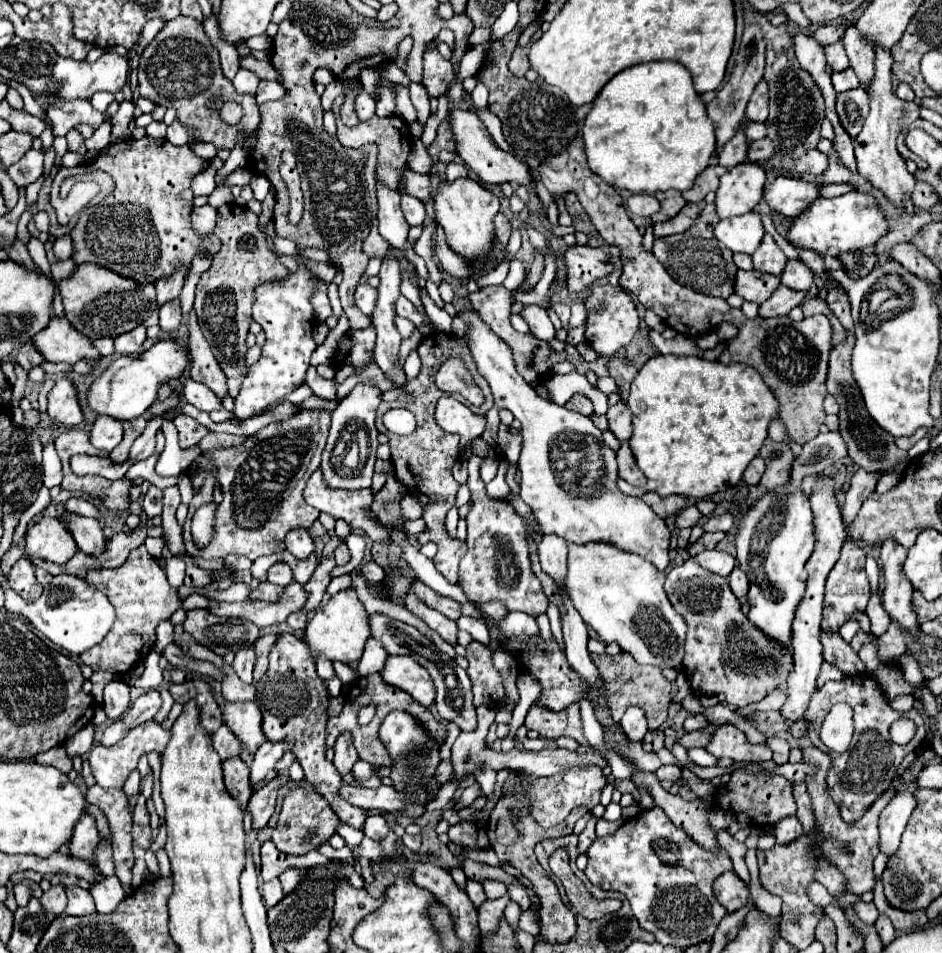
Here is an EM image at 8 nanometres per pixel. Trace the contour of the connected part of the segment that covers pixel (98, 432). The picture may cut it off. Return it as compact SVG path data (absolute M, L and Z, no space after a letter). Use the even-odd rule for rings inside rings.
M101 414L91 430L91 442L93 446L99 446L101 450L113 450L123 440L123 424L115 418L109 418Z

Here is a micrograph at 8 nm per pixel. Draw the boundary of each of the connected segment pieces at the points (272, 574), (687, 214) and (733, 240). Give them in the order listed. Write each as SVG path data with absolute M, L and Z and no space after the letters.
M277 562L269 568L269 582L277 584L277 586L289 586L293 582L293 574L291 568L285 562Z
M705 200L697 202L697 204L687 204L675 218L661 222L661 224L653 224L653 236L655 238L663 238L663 236L671 236L671 234L679 234L689 230L689 226L693 224L693 220L699 216L699 212L705 208Z
M757 212L733 216L733 218L721 220L715 226L715 238L733 252L753 254L763 238L763 234L765 234L763 222Z

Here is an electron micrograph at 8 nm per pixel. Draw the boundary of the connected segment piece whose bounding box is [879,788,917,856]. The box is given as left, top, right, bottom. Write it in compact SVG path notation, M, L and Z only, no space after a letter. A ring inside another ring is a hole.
M909 788L909 790L903 790L903 792L895 794L891 798L891 802L885 806L885 810L881 812L881 818L879 818L879 832L881 832L879 848L887 856L893 856L893 852L897 852L901 834L907 826L909 816L913 814L915 806L917 806L915 794Z

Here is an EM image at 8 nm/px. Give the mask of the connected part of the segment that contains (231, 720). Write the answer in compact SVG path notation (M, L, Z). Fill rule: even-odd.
M227 702L223 704L223 724L229 726L237 738L245 744L249 752L257 752L257 748L267 740L261 730L261 710L255 702Z

